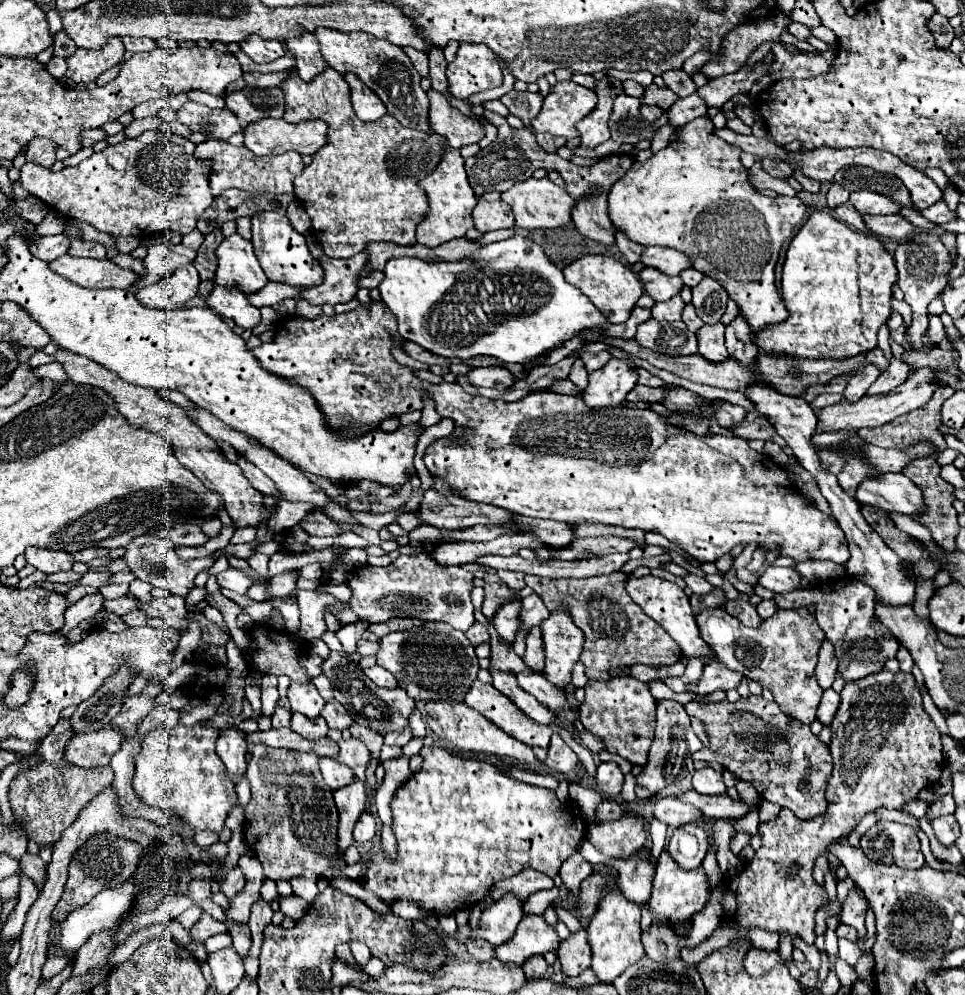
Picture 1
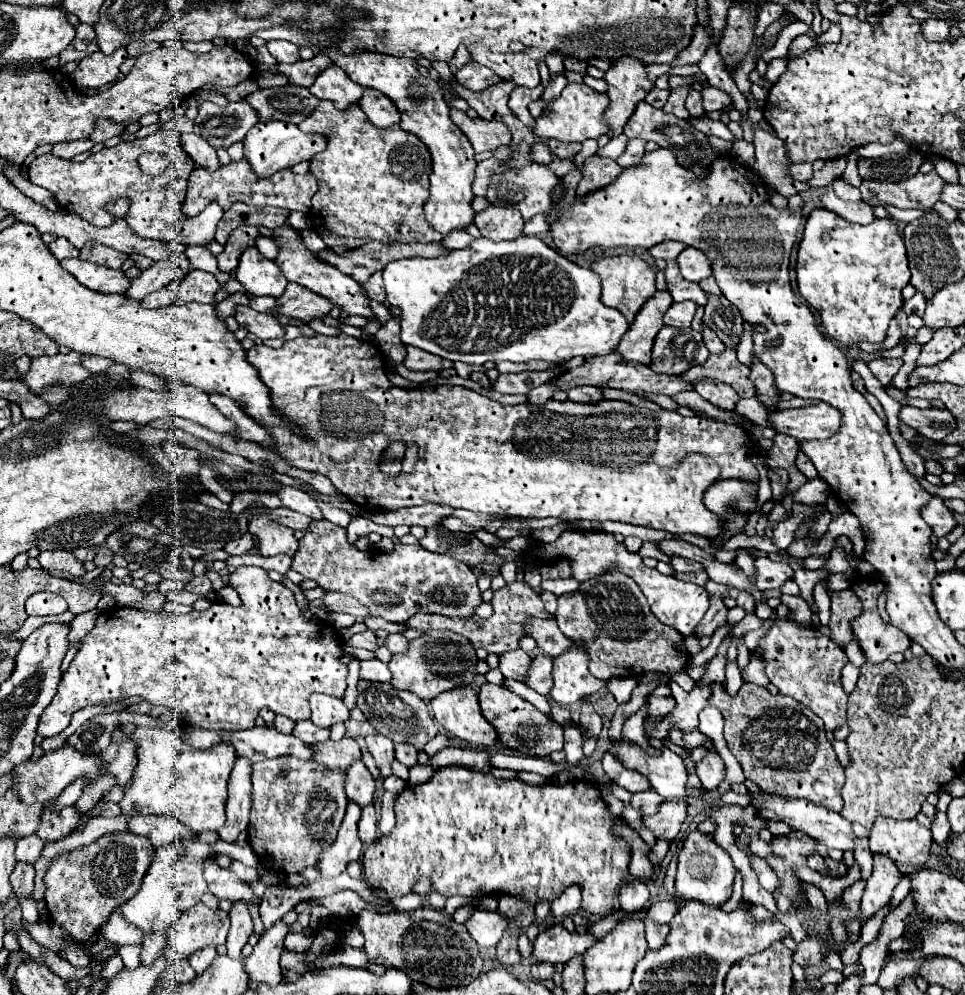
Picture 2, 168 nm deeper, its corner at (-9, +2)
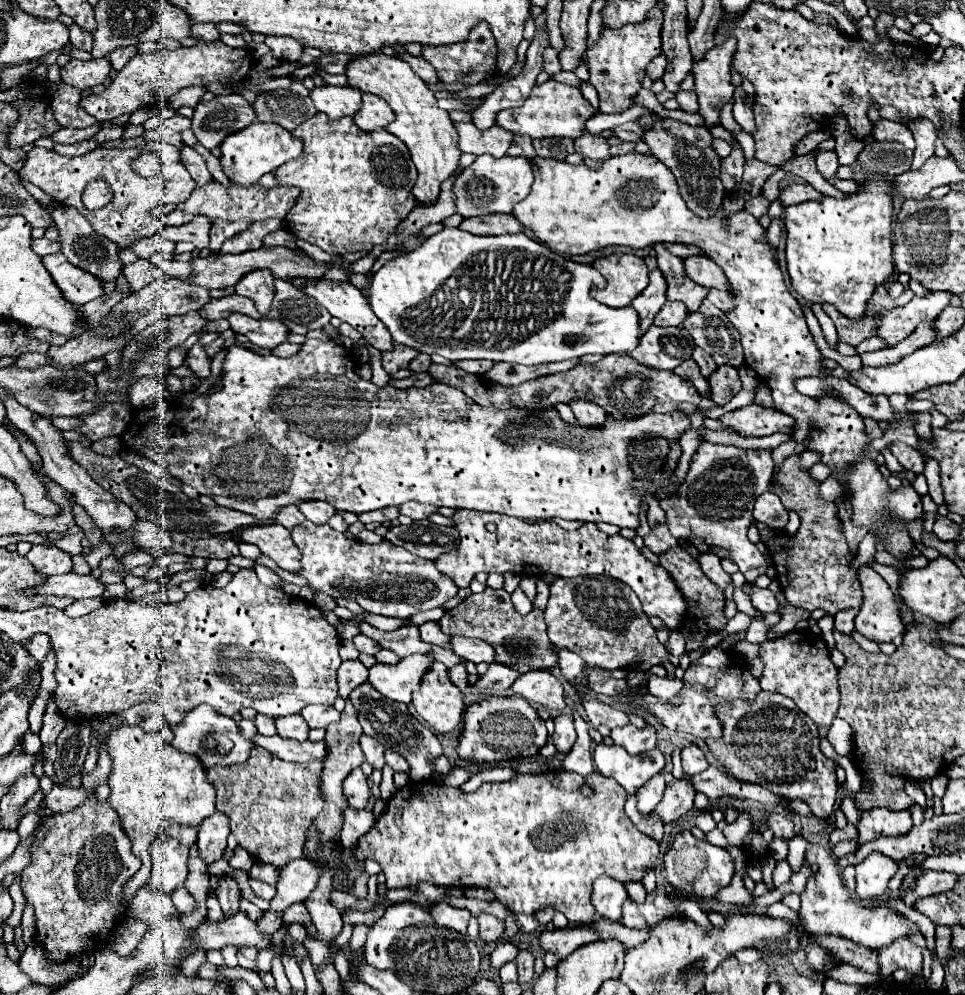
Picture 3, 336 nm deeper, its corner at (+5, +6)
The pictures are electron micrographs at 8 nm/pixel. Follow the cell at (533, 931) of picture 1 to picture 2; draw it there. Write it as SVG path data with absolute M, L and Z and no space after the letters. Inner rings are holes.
M556 924L548 928L546 932L538 934L534 942L534 958L550 964L566 964L574 956L584 954L596 938L592 934L578 934L578 932L568 932L562 924Z

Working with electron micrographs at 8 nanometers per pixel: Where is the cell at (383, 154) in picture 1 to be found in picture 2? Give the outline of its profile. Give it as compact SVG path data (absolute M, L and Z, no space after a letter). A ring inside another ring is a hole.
M320 102L320 106L300 124L304 132L322 134L328 140L328 148L310 160L310 174L318 180L318 192L312 196L310 228L324 240L324 244L342 254L370 240L384 244L394 242L440 242L442 236L426 222L424 202L428 198L428 176L432 170L432 158L428 148L412 134L404 132L398 124L390 128L376 128L358 106L344 112L336 110L332 102Z

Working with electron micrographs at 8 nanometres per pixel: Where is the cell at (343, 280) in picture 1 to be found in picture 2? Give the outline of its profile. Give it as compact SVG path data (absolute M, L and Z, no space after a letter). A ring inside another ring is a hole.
M288 282L284 294L278 298L278 308L274 308L276 314L296 318L302 324L310 324L314 318L322 320L326 314L330 314L332 302L328 298L322 298L308 288L300 284Z

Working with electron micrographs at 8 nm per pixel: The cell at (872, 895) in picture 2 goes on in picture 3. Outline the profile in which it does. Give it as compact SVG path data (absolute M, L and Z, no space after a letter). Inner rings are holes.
M872 852L856 864L856 896L860 900L874 900L886 892L890 878L896 874L898 864L880 852Z

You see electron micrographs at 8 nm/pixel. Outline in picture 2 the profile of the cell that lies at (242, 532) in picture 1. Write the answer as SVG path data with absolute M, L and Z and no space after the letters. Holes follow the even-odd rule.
M246 532L242 538L238 538L238 540L234 540L234 542L228 542L228 544L224 546L224 550L226 550L230 556L234 556L234 554L244 554L244 552L248 552L252 546L254 546L254 538L250 536L250 532Z

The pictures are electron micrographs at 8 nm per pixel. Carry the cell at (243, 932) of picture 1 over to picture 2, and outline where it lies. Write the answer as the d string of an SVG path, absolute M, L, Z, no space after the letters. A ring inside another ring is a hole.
M234 902L230 910L230 920L232 920L232 926L230 926L226 948L228 948L228 956L238 958L242 948L248 942L248 936L252 934L252 918L250 918L248 906L244 902Z

